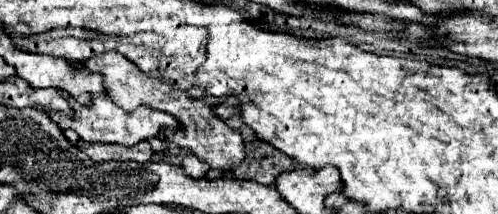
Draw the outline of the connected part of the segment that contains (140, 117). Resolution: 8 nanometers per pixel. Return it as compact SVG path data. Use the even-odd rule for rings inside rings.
M98 93L94 95L94 101L90 107L78 105L74 99L70 101L72 109L74 109L74 117L66 117L62 113L48 113L50 119L54 123L58 123L62 129L74 129L84 141L98 141L98 143L118 143L118 145L126 145L126 147L134 147L140 141L158 137L162 129L178 129L180 123L164 111L154 111L154 109L146 109L146 107L138 107L132 113L126 113L124 109L120 109L118 105L114 105L106 95Z

